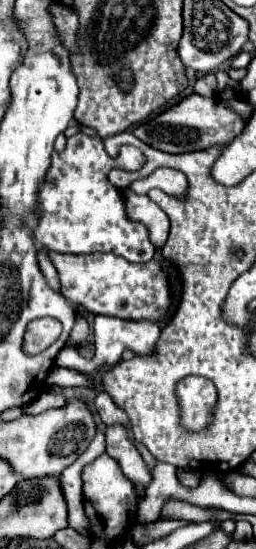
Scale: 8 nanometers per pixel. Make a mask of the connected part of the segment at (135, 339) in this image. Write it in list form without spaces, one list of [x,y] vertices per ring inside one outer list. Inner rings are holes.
[[[97,314],[95,322],[93,322],[93,330],[95,330],[95,356],[91,360],[85,360],[77,354],[76,349],[66,346],[57,354],[55,364],[57,366],[65,366],[65,368],[75,368],[79,372],[91,374],[93,370],[101,368],[101,366],[113,366],[121,360],[121,352],[125,348],[131,348],[135,354],[145,354],[147,350],[151,350],[159,338],[159,324],[157,322],[127,322],[121,318],[111,318],[111,316],[103,316]]]

